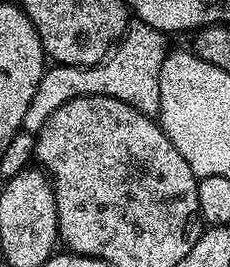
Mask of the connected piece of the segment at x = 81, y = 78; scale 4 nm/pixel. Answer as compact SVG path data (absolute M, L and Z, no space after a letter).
M140 21L132 22L124 37L119 41L107 59L98 65L78 66L54 64L43 72L33 100L25 111L22 130L39 133L45 119L63 106L79 97L109 97L121 99L147 116L156 116L160 109L160 71L169 52L168 36L159 29L149 27Z

